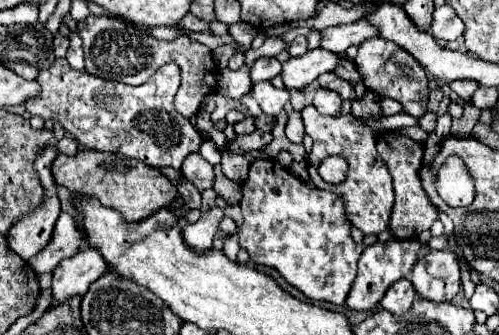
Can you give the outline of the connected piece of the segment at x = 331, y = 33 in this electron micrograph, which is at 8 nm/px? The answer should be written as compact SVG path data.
M360 19L348 25L336 25L322 31L322 47L342 55L350 45L360 45L366 39L380 37L376 27L368 19Z

